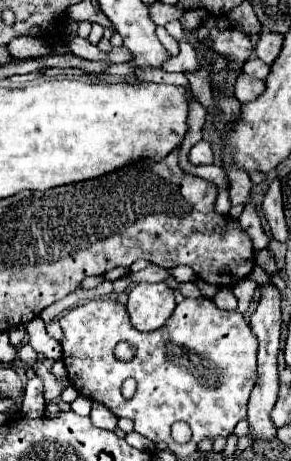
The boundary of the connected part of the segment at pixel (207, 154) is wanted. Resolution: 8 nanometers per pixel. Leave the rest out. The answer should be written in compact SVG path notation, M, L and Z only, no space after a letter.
M200 140L198 144L192 146L190 150L190 162L194 166L200 166L200 164L212 164L214 162L214 156L212 156L212 148L208 142Z

